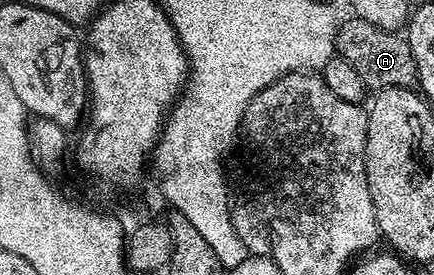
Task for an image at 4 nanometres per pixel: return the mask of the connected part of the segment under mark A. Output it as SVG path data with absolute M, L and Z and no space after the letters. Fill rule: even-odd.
M349 16L346 22L344 19L338 25L336 53L347 60L355 72L359 72L370 91L396 86L412 87L417 82L417 65L408 37L392 30L384 30L375 24L367 24L367 20L362 18Z

